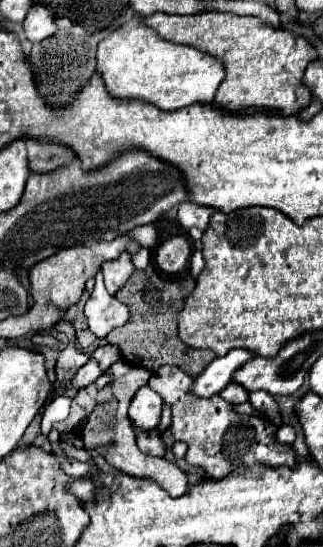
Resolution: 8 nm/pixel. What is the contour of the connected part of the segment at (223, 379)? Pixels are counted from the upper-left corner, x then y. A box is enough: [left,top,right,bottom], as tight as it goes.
[190,349,254,397]

